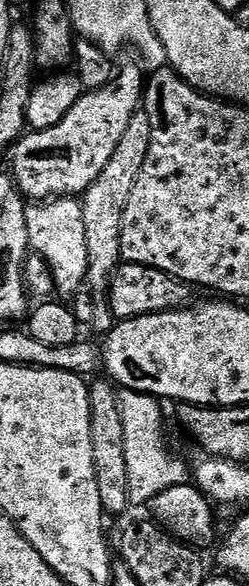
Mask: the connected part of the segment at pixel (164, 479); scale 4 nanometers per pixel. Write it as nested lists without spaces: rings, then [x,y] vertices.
[[[122,389],[117,396],[124,427],[124,459],[127,460],[129,504],[134,507],[146,507],[153,497],[160,495],[160,491],[168,491],[168,487],[173,485],[187,484],[188,465],[186,469],[185,463],[177,461],[166,446],[166,437],[162,434],[163,406],[155,398],[131,389]]]

